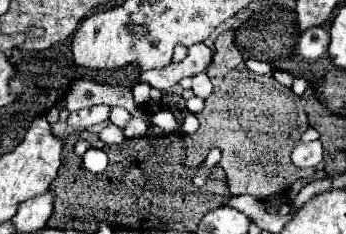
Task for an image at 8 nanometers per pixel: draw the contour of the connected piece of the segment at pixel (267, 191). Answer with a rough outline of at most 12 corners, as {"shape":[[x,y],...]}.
{"shape":[[216,38],[214,92],[184,166],[222,150],[230,194],[264,200],[314,174],[290,164],[300,98]]}

